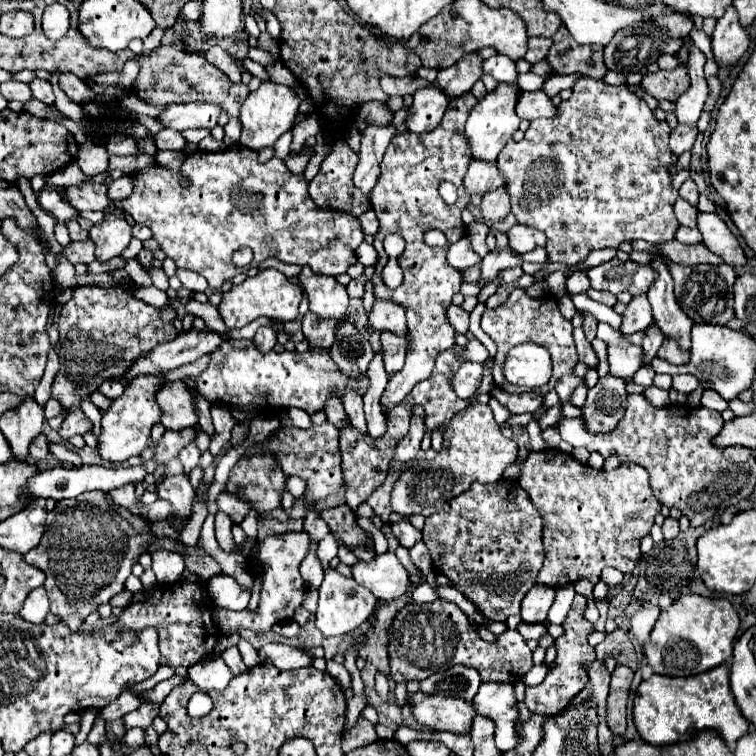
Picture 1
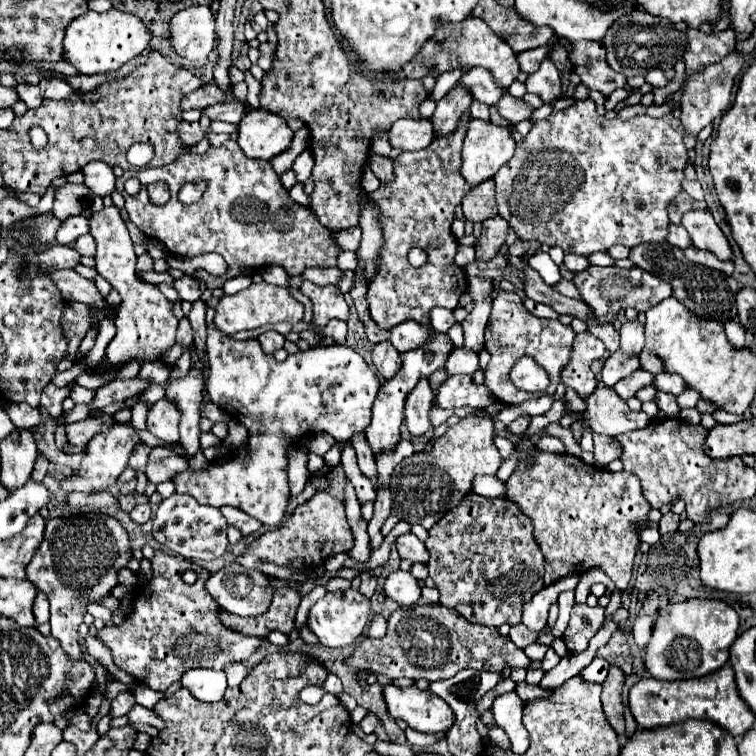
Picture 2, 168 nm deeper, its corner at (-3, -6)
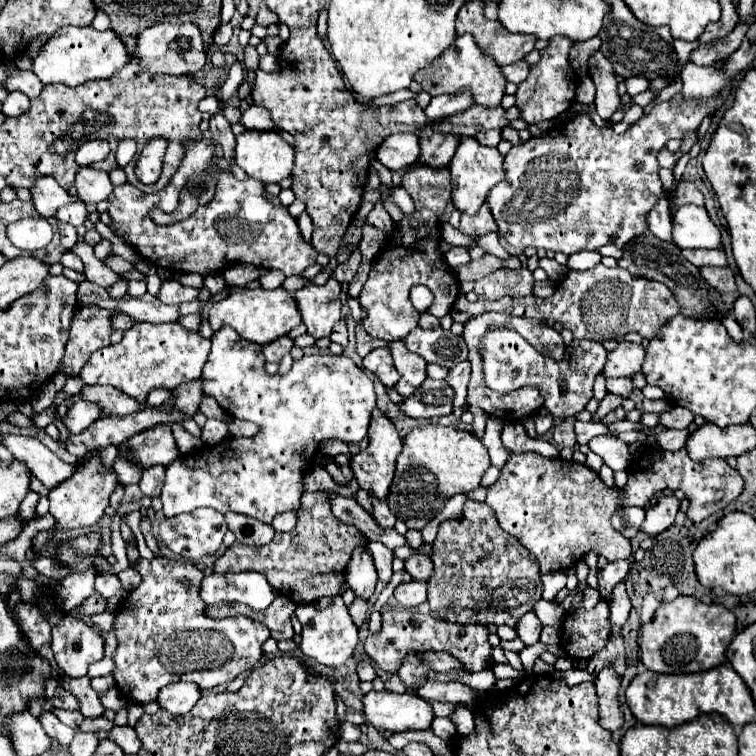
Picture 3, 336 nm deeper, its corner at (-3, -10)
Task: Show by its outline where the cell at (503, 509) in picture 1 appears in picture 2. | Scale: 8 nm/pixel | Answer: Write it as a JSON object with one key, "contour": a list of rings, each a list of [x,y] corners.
{"contour":[[[474,492],[466,494],[466,500],[462,500],[462,504],[454,506],[450,512],[446,512],[446,516],[442,516],[442,520],[438,520],[430,528],[426,548],[430,552],[430,578],[440,592],[438,604],[460,612],[474,624],[496,628],[502,624],[520,624],[522,606],[530,602],[530,598],[544,586],[544,556],[532,536],[532,522],[520,512],[514,502],[506,498],[484,498]]]}

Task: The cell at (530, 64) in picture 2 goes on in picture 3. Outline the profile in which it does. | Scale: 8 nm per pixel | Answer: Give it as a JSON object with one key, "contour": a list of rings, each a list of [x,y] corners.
{"contour":[[[520,60],[516,64],[508,64],[502,68],[502,74],[508,78],[508,82],[516,82],[520,84],[522,80],[526,80],[526,76],[530,74],[530,64],[526,60]]]}

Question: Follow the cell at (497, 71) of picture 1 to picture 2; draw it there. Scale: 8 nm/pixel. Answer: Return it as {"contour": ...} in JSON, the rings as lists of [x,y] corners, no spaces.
{"contour":[[[470,68],[470,70],[458,80],[456,86],[462,86],[464,90],[470,92],[472,100],[478,100],[478,102],[482,102],[482,104],[486,104],[486,106],[496,104],[496,102],[500,100],[500,96],[506,92],[504,88],[500,88],[500,86],[492,80],[490,72],[486,72],[484,68]]]}

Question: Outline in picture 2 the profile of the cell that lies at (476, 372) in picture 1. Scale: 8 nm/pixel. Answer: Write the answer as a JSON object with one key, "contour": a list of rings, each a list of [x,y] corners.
{"contour":[[[448,376],[438,388],[434,396],[434,404],[440,408],[488,408],[494,402],[494,396],[490,396],[488,388],[474,386],[470,376]]]}

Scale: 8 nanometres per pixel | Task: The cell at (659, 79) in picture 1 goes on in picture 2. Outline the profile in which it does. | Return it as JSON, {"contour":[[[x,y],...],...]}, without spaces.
{"contour":[[[688,30],[686,34],[686,78],[706,66],[722,60],[726,54],[734,52],[736,48],[736,36],[730,30],[718,32],[718,34],[698,34],[698,30]]]}

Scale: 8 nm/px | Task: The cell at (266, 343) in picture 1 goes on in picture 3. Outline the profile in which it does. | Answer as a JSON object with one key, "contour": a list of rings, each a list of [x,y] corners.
{"contour":[[[280,336],[280,338],[272,340],[272,342],[268,342],[266,346],[262,346],[262,352],[266,356],[266,362],[280,362],[282,356],[290,352],[292,344],[294,342],[288,336]]]}

